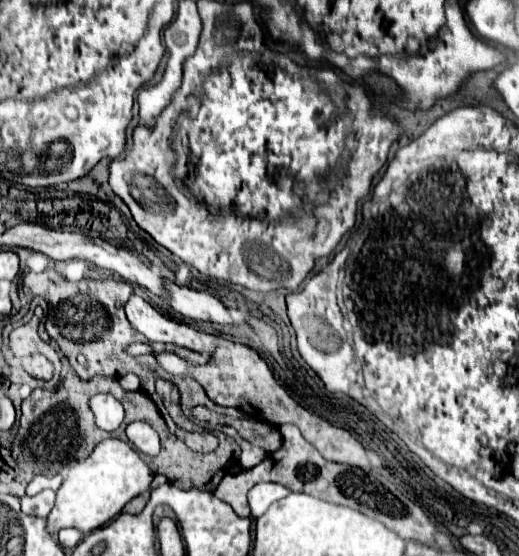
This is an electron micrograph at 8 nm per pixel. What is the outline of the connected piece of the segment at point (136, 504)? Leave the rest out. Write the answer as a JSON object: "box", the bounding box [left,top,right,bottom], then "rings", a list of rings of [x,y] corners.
{"box":[124,491,150,515],"rings":[[[146,491],[146,493],[142,493],[142,495],[138,495],[138,497],[134,497],[132,501],[128,501],[128,503],[126,503],[126,507],[124,507],[124,511],[126,511],[126,513],[132,513],[132,515],[136,515],[136,513],[140,513],[140,511],[144,509],[144,505],[148,503],[148,497],[150,497],[150,491]]]}

